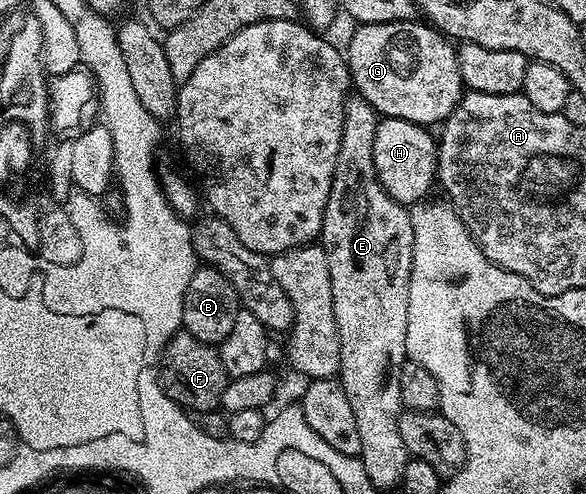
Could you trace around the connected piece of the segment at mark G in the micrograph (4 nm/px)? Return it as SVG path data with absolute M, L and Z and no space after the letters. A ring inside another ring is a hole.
M416 21L399 23L367 23L357 25L349 37L349 49L344 50L349 66L349 80L356 96L361 97L381 117L407 119L426 127L443 123L455 111L463 92L459 63L454 42L444 33L438 33L432 25Z

